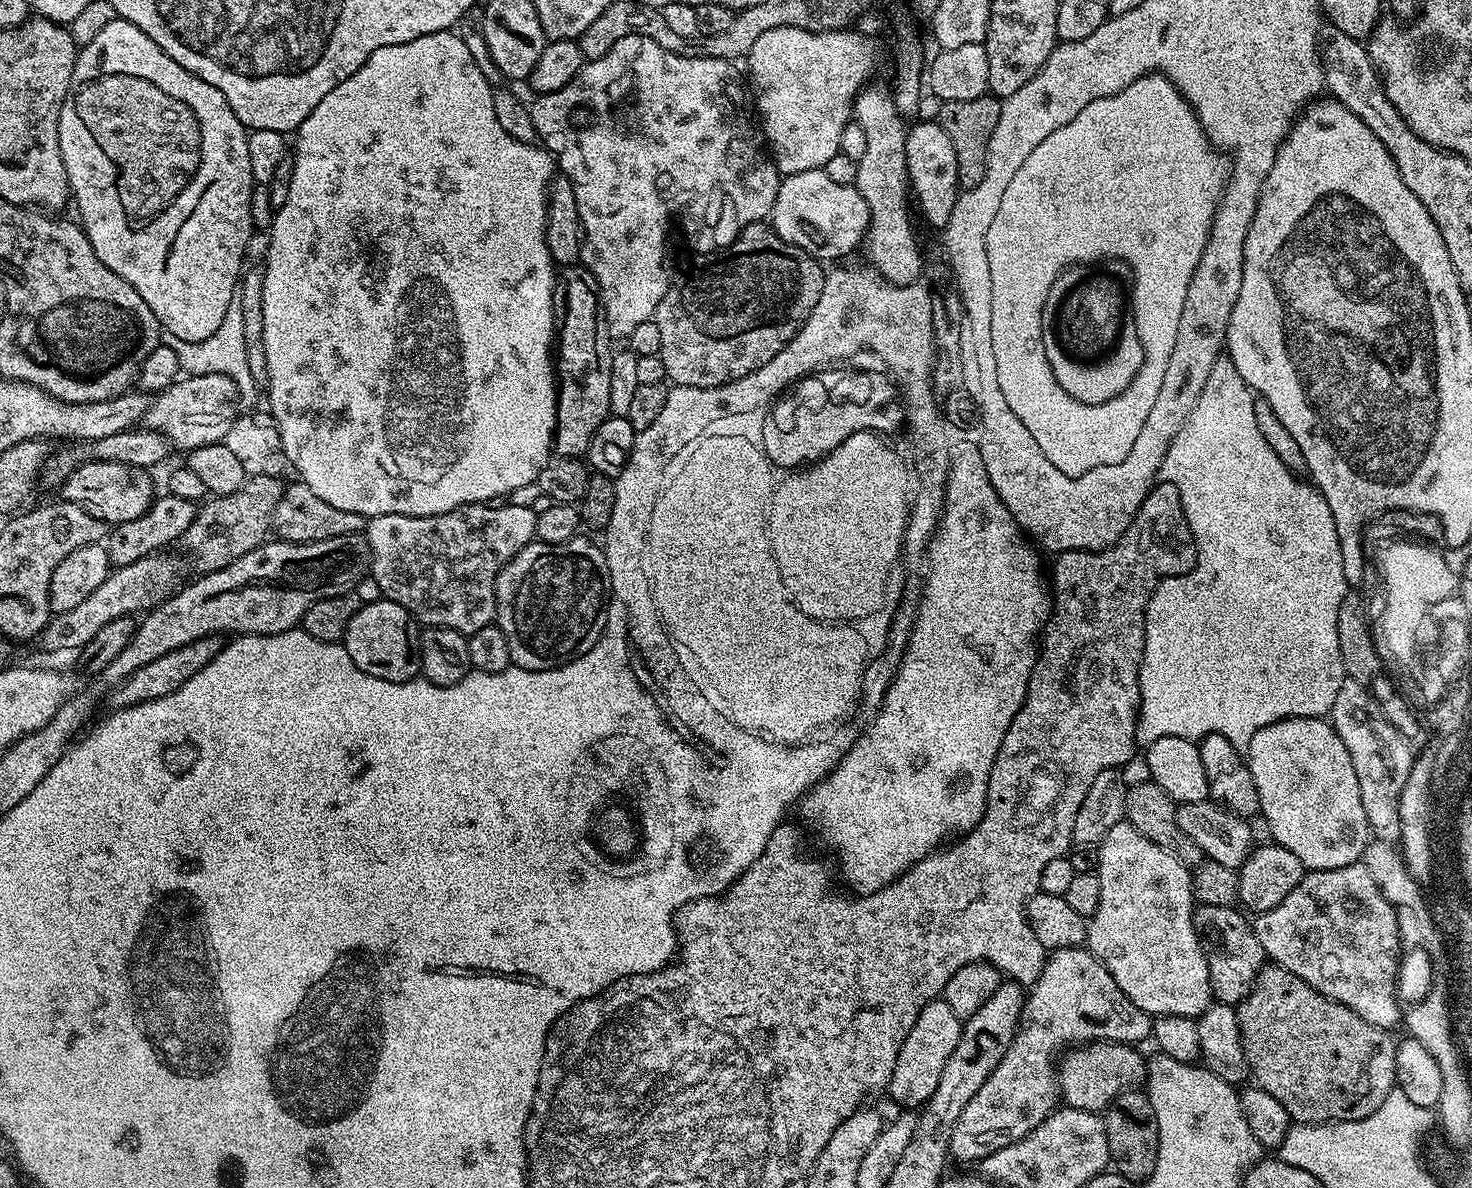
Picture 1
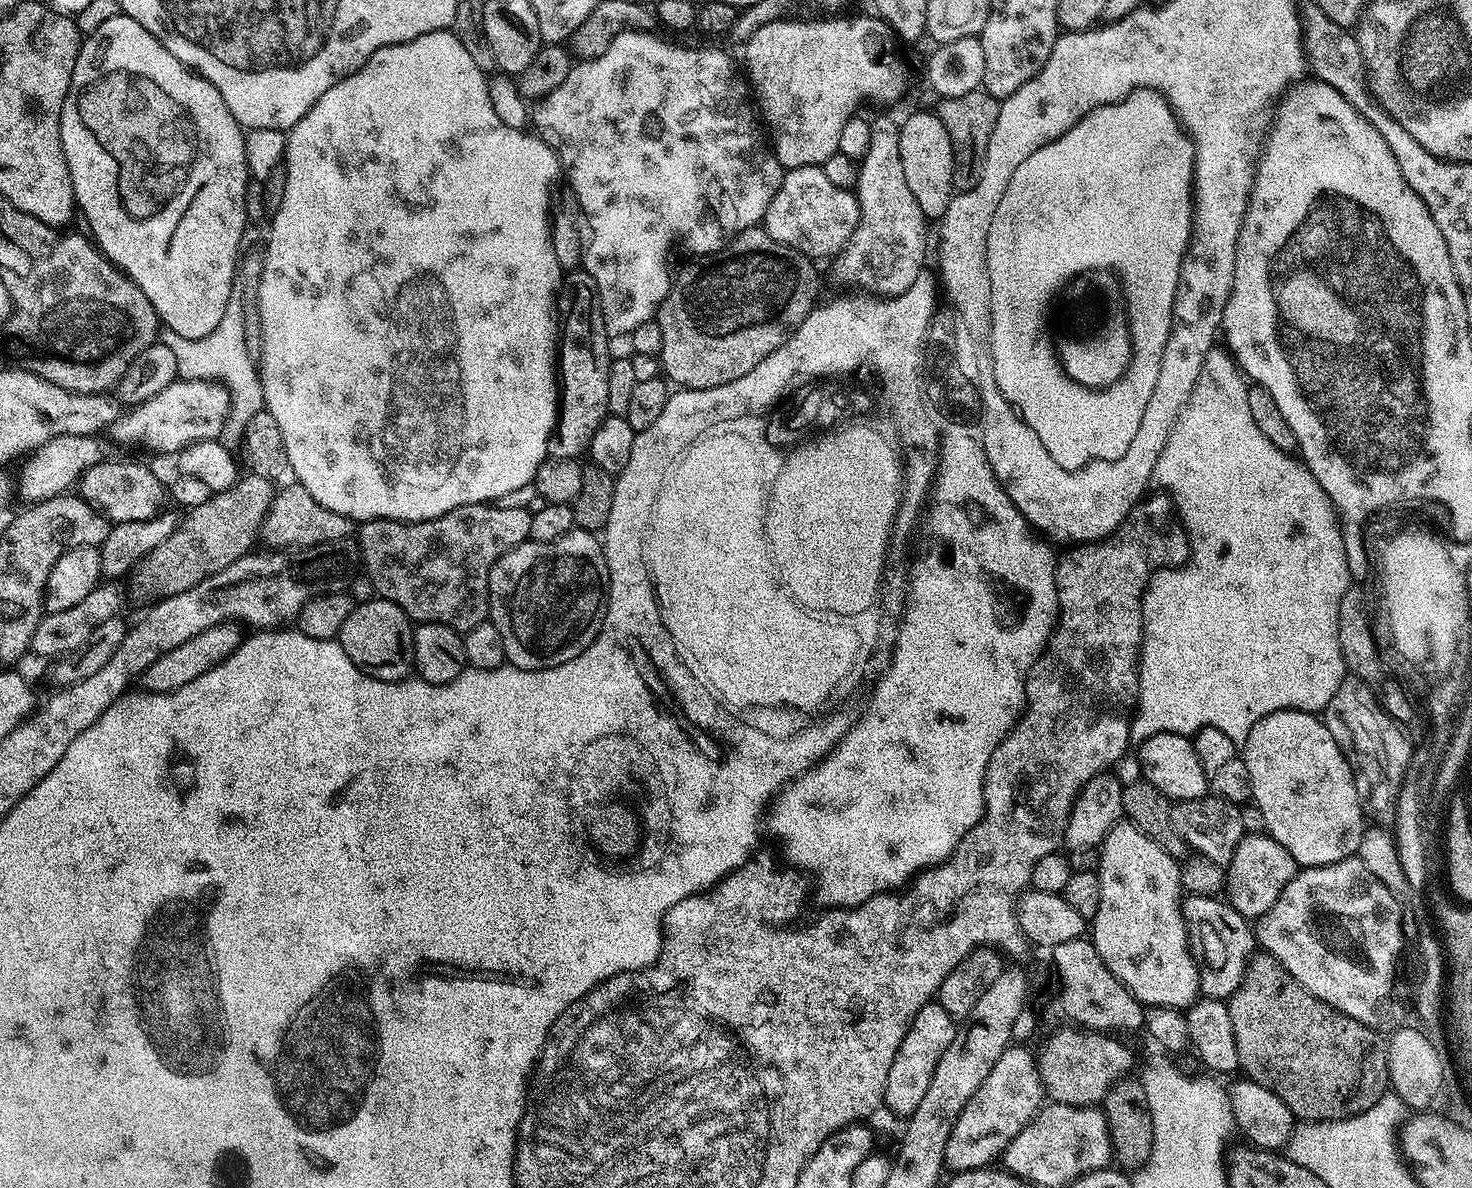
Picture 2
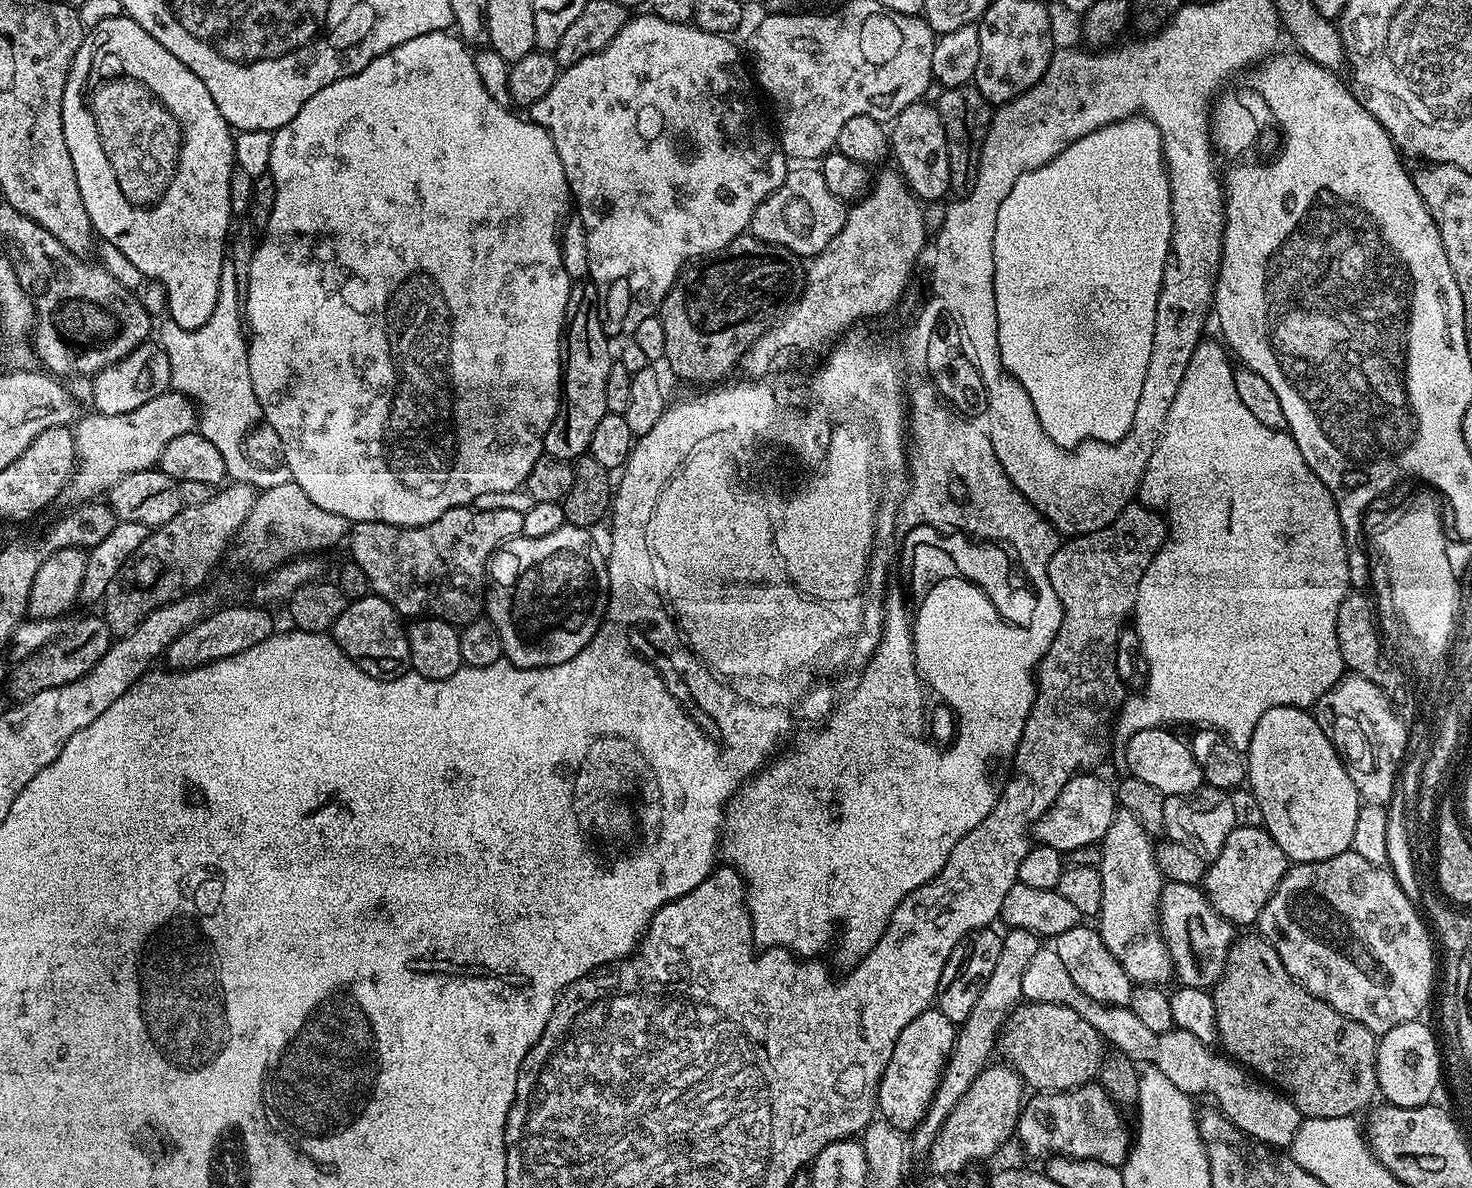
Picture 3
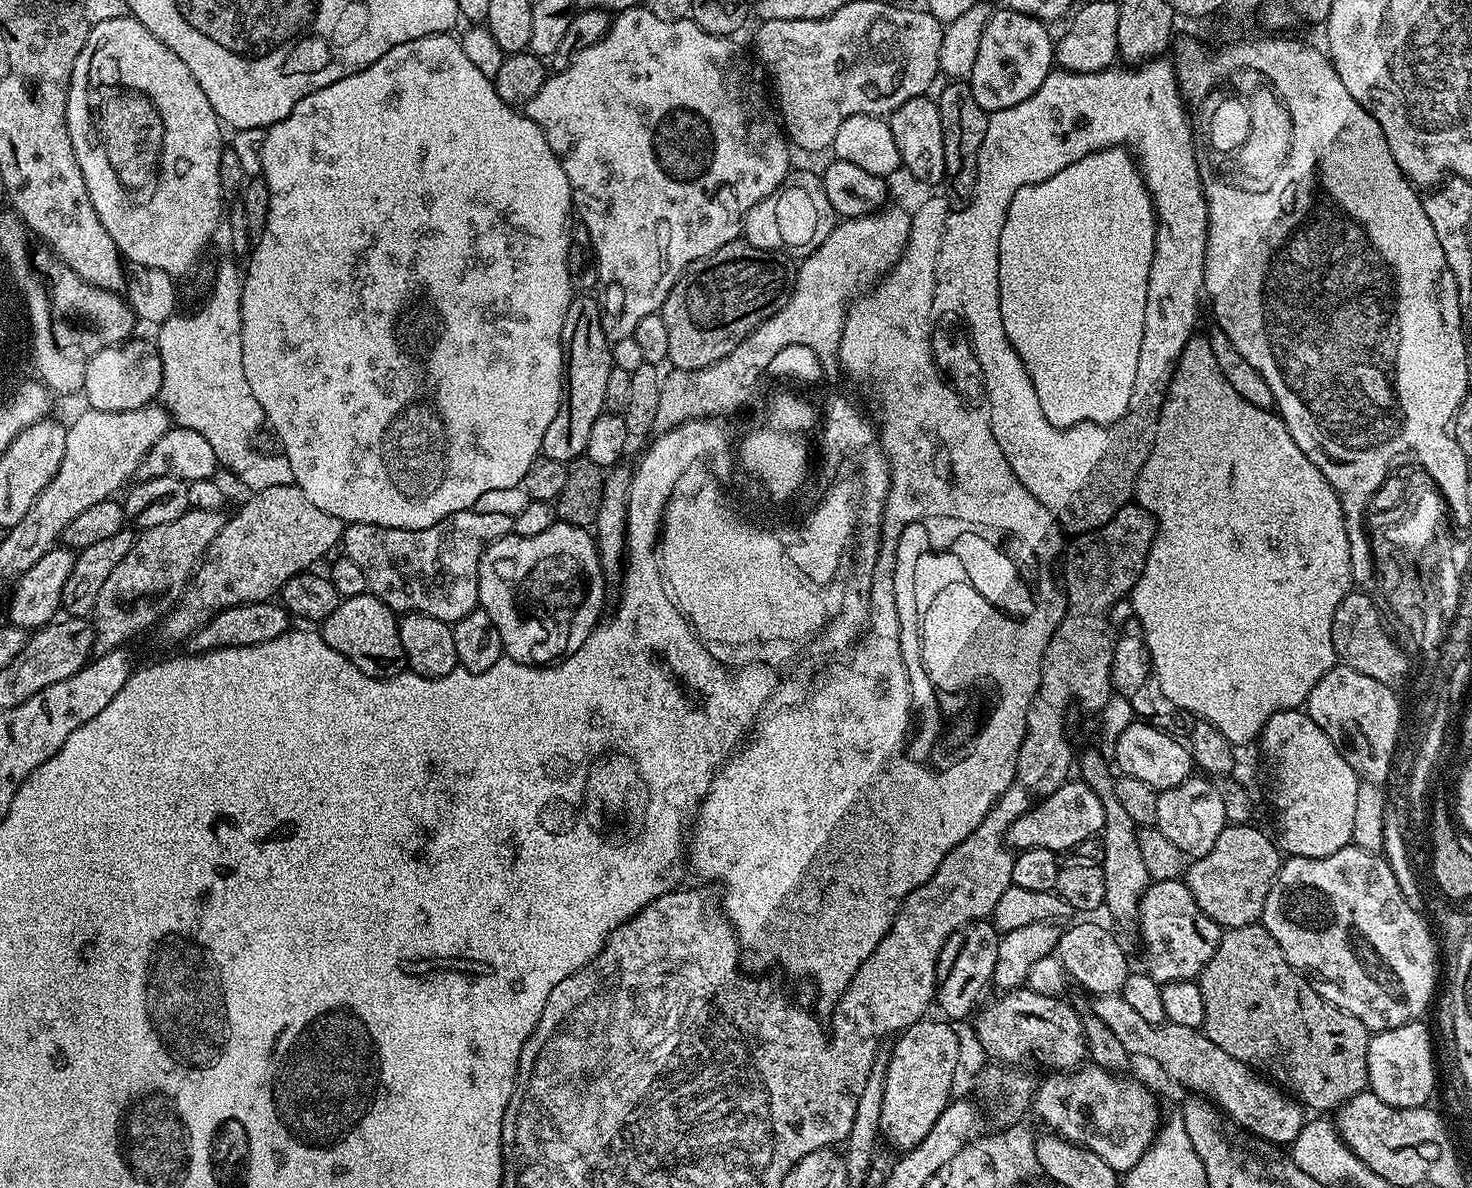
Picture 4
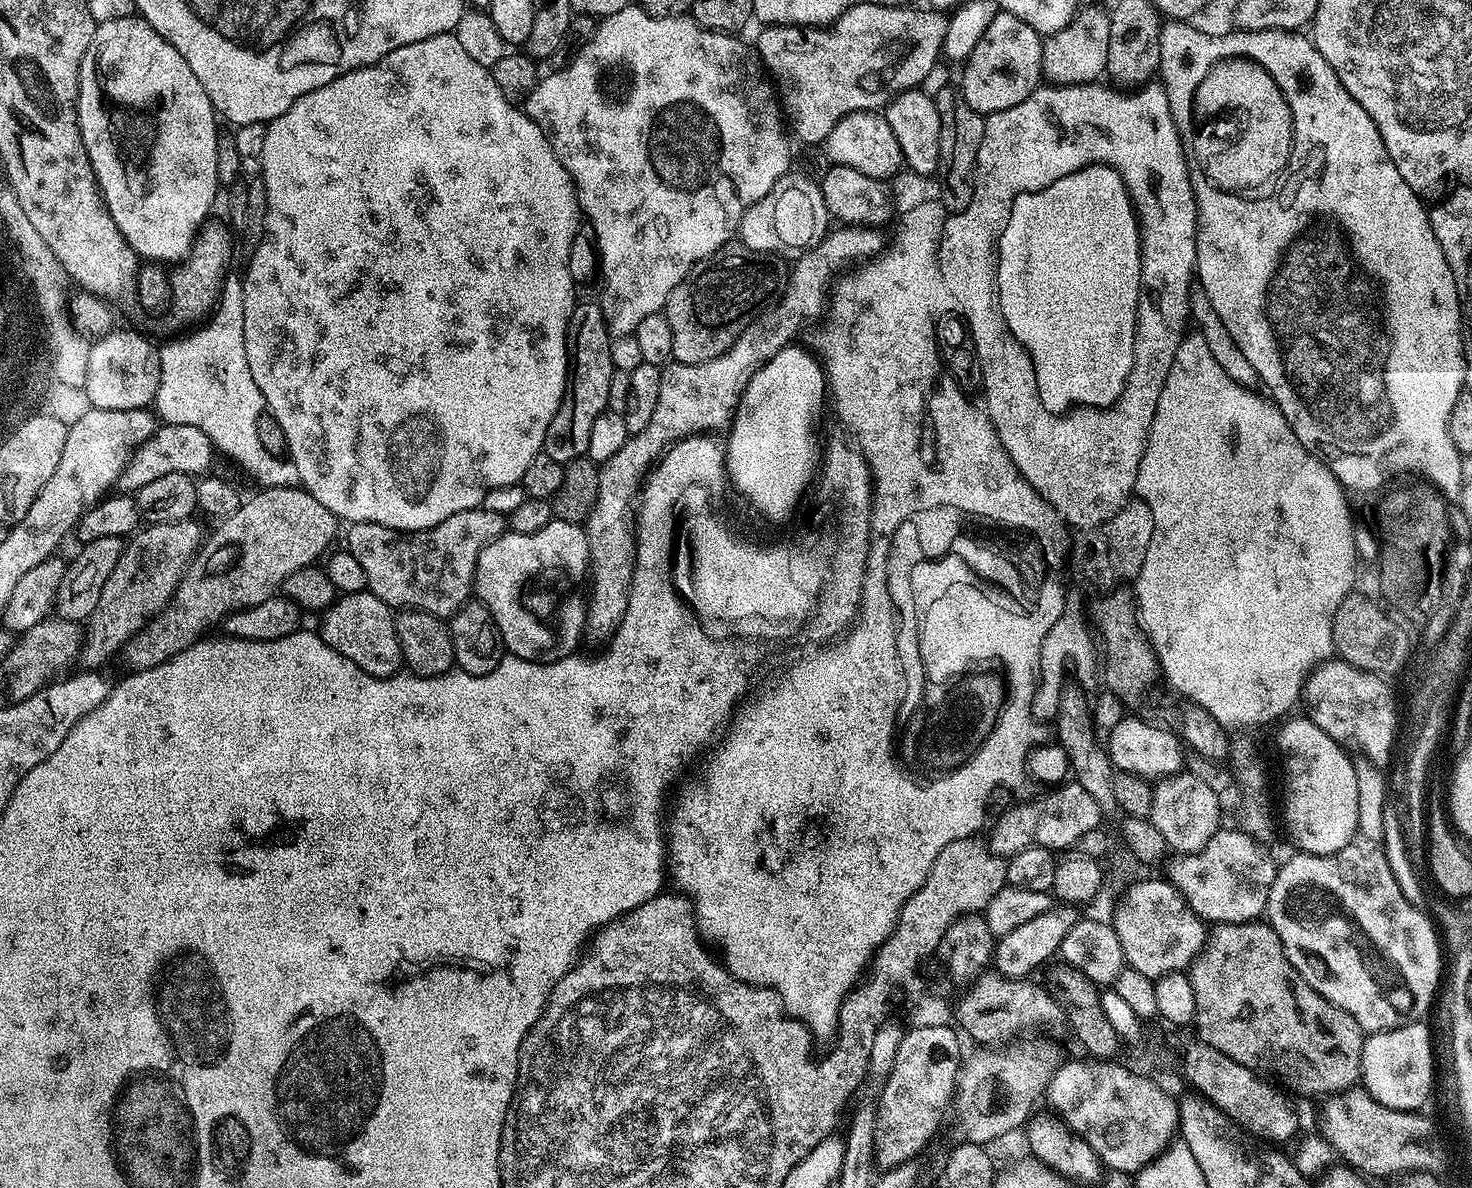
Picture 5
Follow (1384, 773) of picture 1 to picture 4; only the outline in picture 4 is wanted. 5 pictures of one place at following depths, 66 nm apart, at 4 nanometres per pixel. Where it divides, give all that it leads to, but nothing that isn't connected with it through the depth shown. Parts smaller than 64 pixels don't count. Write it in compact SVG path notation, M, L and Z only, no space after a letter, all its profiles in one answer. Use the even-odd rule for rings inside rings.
M1337 666L1332 668L1317 682L1314 690L1310 690L1306 701L1306 711L1309 718L1318 725L1326 735L1335 740L1337 745L1345 746L1344 757L1357 775L1367 781L1377 782L1384 775L1387 768L1389 749L1392 748L1393 736L1396 732L1396 702L1393 696L1389 696L1391 687L1358 670L1347 666Z

